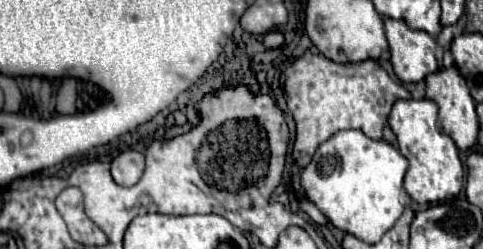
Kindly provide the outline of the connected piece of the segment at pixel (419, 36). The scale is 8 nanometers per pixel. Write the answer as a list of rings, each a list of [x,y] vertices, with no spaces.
[[[384,19],[384,29],[390,45],[390,63],[394,67],[394,73],[402,83],[420,83],[424,81],[430,73],[436,73],[438,61],[436,61],[436,41],[424,31],[412,31],[404,21],[396,19]]]

